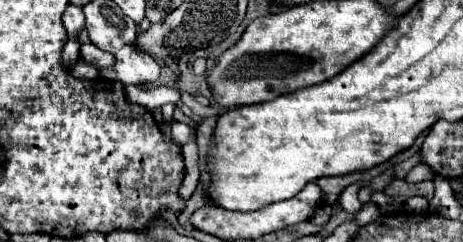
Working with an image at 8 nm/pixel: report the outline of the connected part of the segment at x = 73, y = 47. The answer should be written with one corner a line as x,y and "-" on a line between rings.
73,36
73,38
69,38
69,42
65,44
65,50
63,50
63,64
65,66
71,66
73,62
77,62
77,58
79,58
79,40

